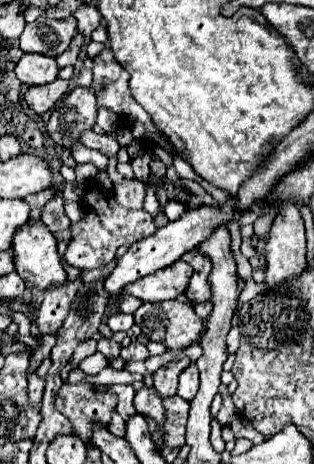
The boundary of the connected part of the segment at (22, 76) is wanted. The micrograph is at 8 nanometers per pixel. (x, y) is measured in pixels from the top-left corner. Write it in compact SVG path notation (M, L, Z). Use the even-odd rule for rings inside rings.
M26 53L16 65L16 77L26 85L44 85L56 79L58 65L56 57L48 57L42 53Z

